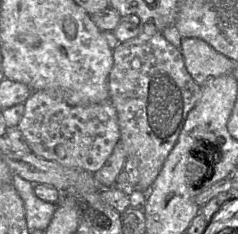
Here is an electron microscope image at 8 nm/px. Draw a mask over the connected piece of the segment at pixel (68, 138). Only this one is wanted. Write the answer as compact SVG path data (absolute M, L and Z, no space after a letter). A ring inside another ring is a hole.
M41 90L34 91L23 105L24 114L17 128L31 152L45 160L94 174L105 164L116 143L120 140L117 113L110 100L87 106L70 106L55 91Z

